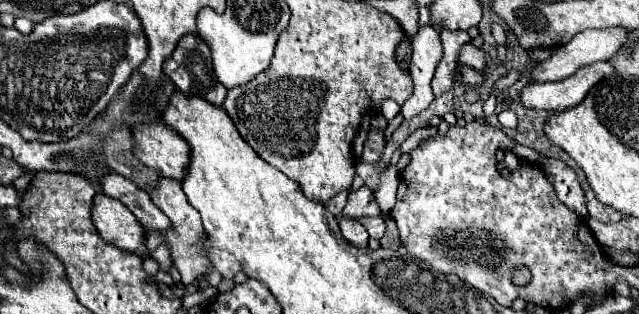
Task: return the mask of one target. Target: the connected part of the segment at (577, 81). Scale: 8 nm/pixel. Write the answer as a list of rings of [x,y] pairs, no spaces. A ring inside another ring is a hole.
[[[593,63],[581,67],[571,77],[553,83],[531,83],[521,91],[521,103],[529,109],[545,109],[545,111],[565,111],[569,107],[579,105],[587,91],[601,79],[611,77],[615,67],[611,63]]]

